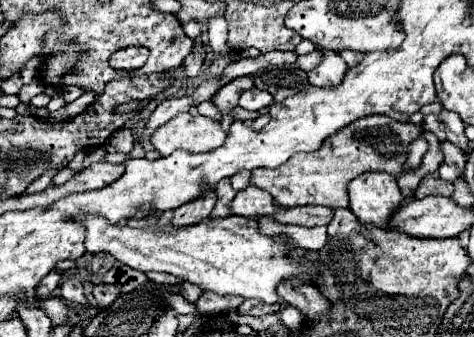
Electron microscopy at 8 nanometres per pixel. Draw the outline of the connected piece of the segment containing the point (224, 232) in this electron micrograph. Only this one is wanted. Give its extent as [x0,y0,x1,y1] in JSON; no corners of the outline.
[84,216,316,304]

